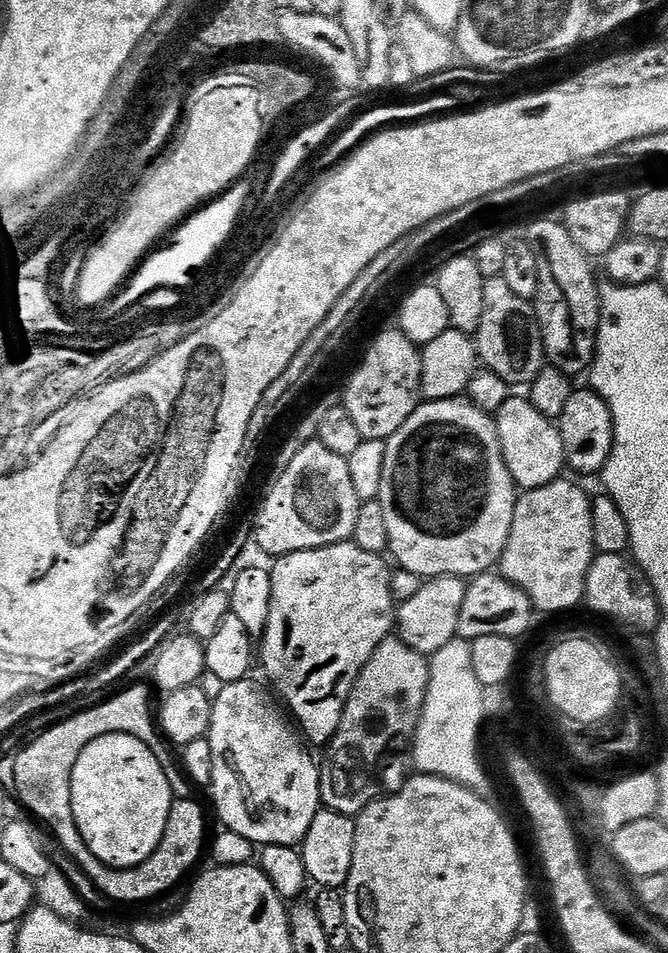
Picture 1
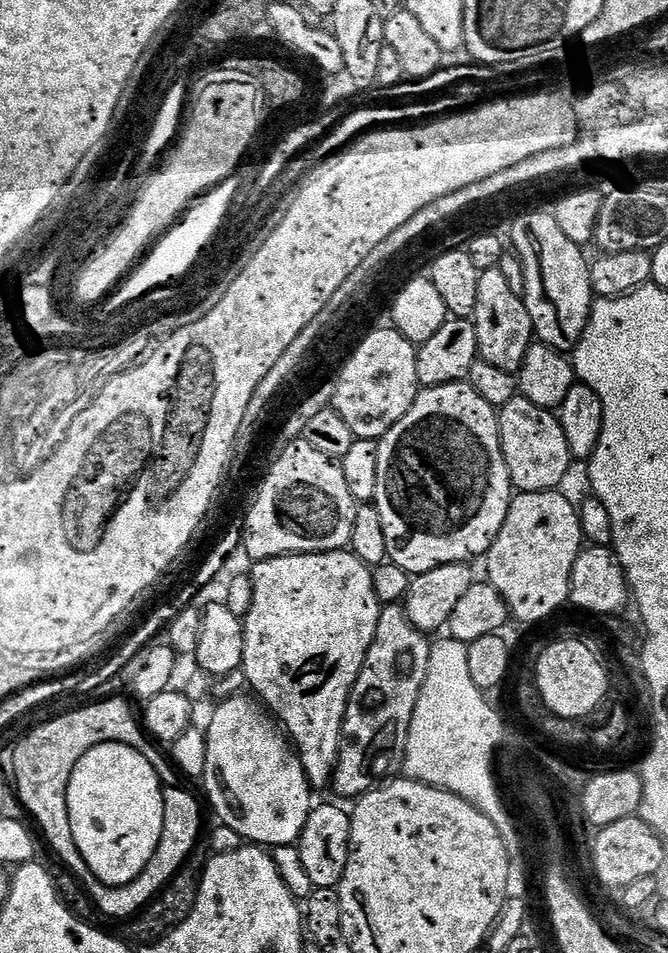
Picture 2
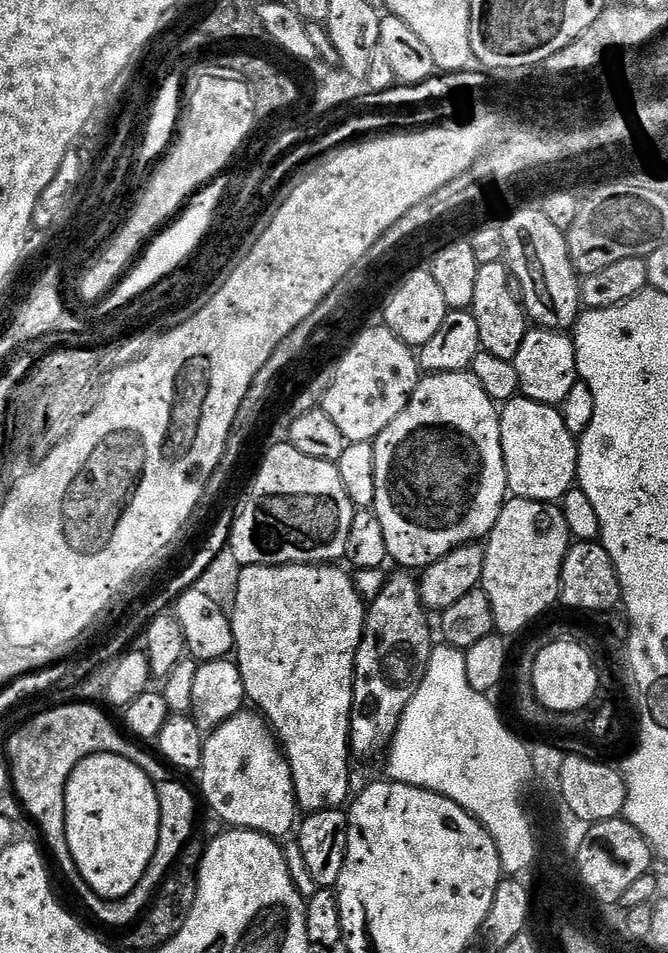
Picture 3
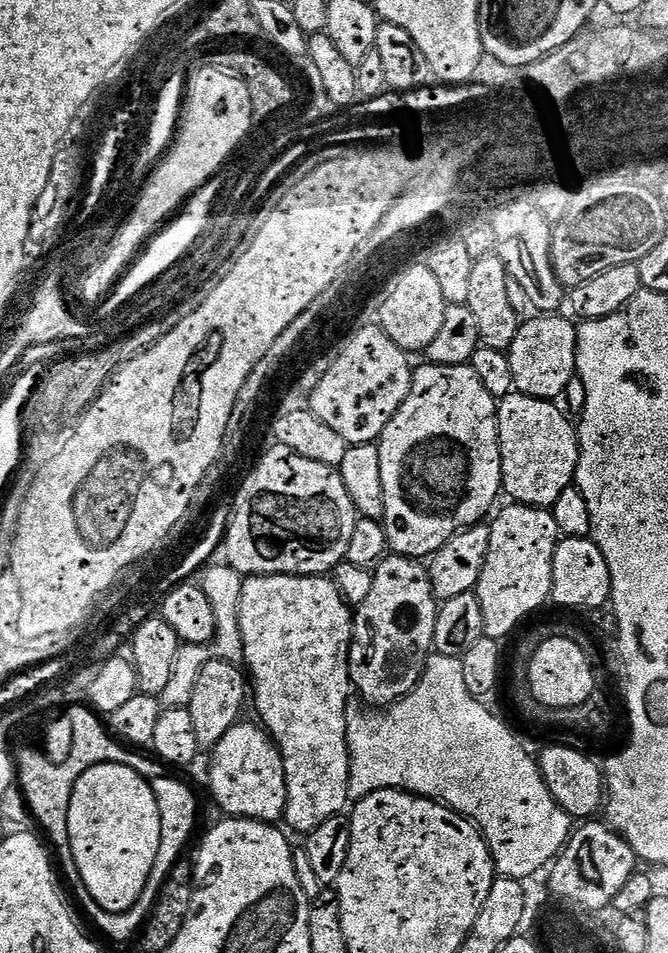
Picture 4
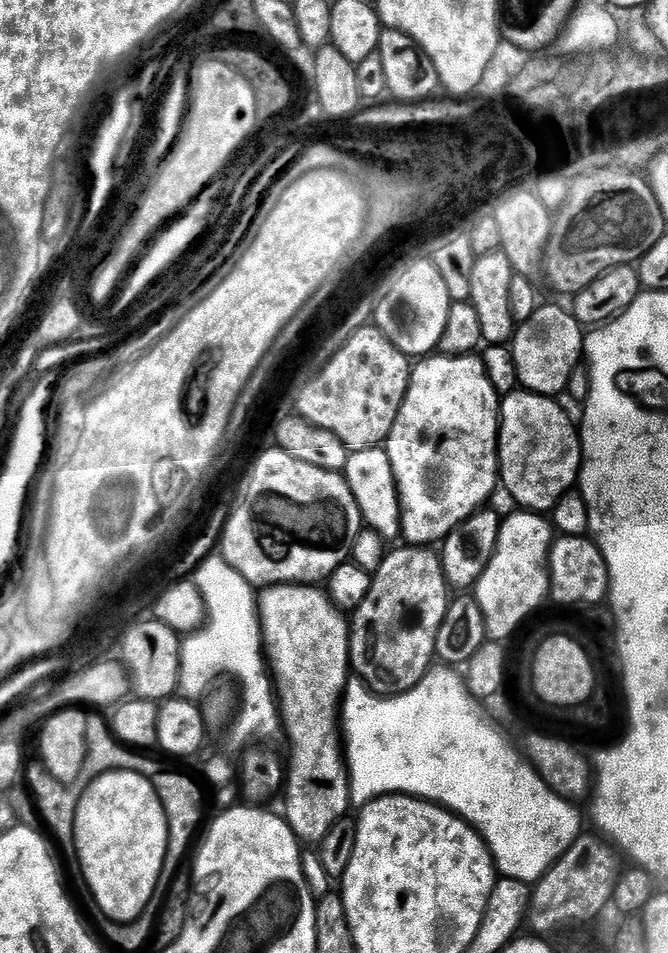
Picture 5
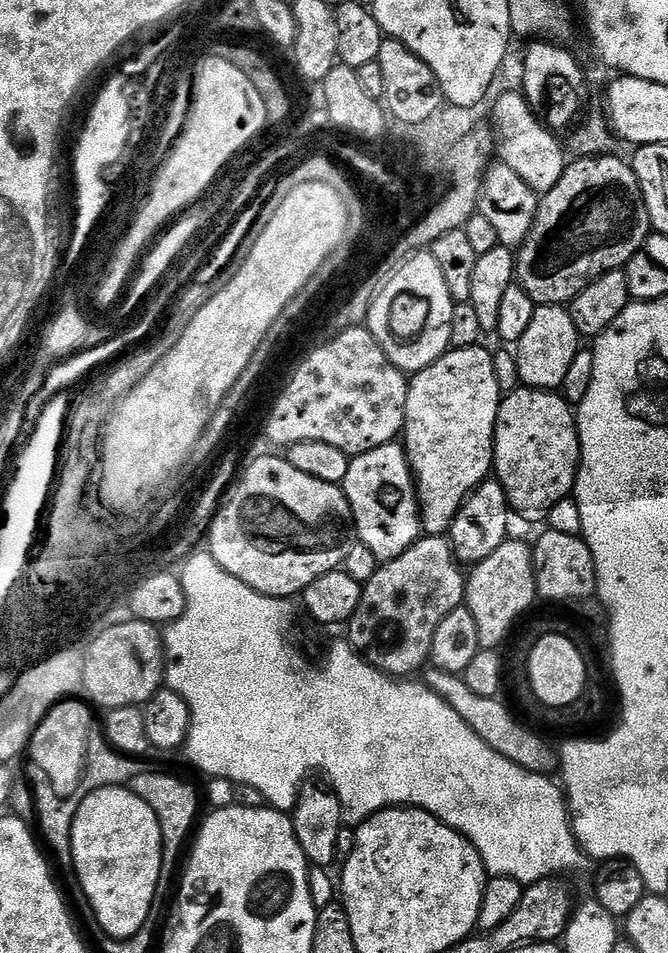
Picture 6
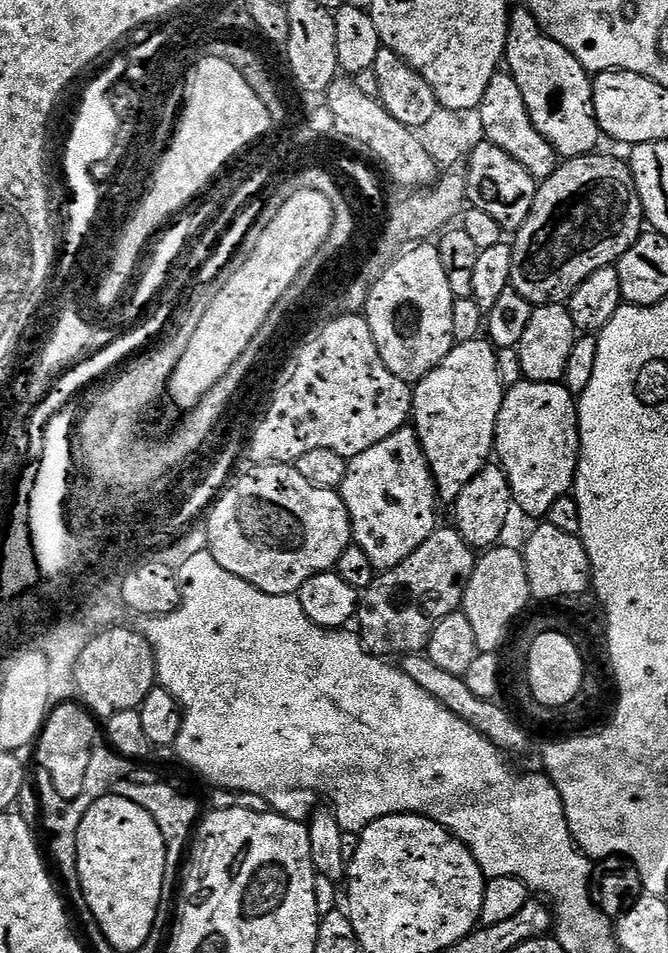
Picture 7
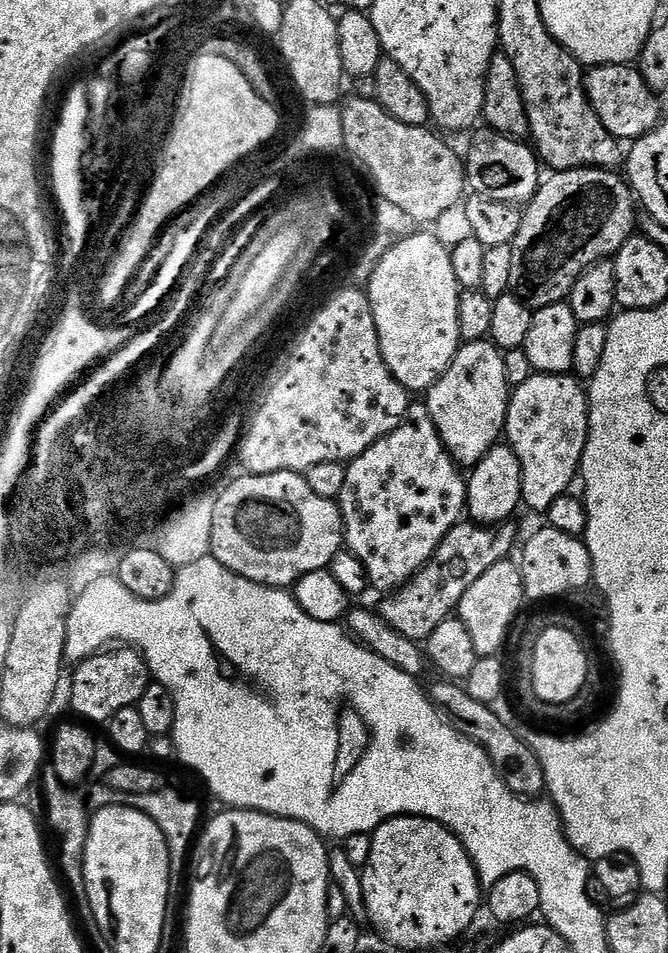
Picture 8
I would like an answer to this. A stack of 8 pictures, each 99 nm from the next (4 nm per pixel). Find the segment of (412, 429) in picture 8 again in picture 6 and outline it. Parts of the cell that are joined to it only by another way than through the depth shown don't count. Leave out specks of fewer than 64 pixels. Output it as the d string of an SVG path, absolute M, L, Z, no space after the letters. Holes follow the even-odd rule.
M403 443L383 444L366 454L351 457L342 487L352 507L354 532L359 543L372 551L380 562L398 558L421 538L420 501Z

